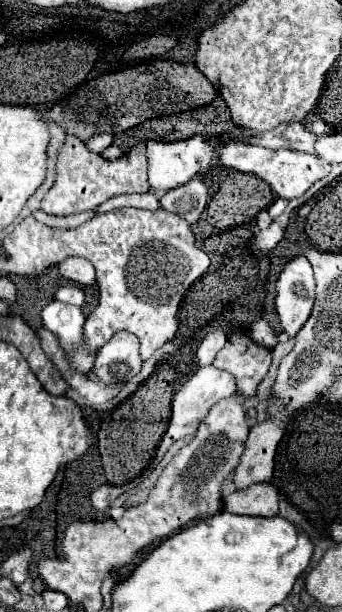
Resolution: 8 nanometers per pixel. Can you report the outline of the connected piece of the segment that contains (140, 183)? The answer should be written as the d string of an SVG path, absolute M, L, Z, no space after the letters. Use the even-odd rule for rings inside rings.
M67 135L57 153L55 171L57 171L55 185L47 191L47 195L41 201L41 209L51 215L73 215L73 213L89 211L115 195L149 191L149 179L147 179L149 161L145 155L145 141L135 143L119 159L107 161L99 153L91 153L79 137Z

